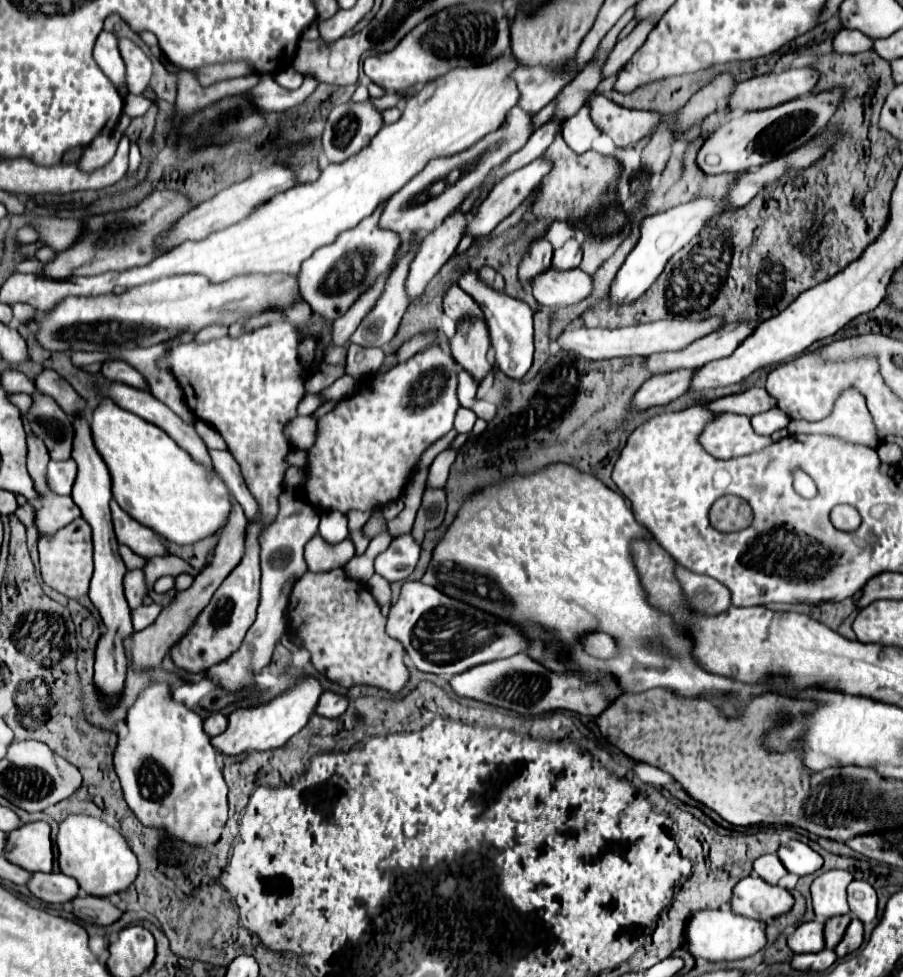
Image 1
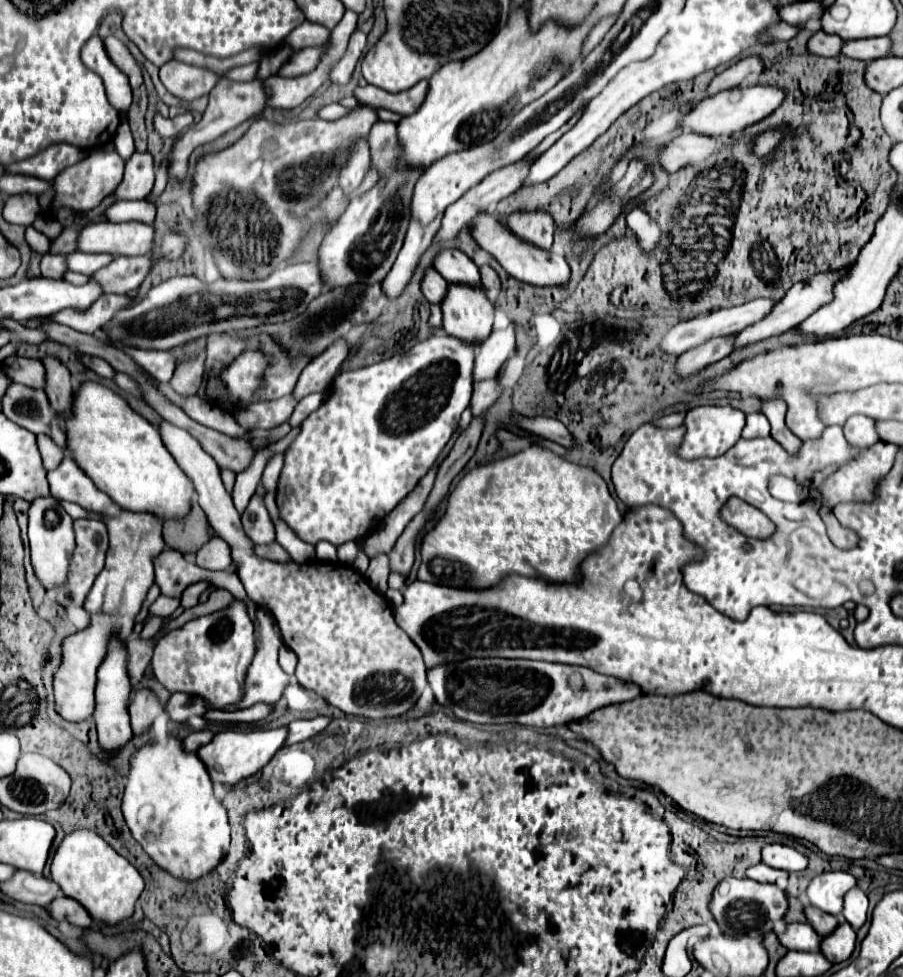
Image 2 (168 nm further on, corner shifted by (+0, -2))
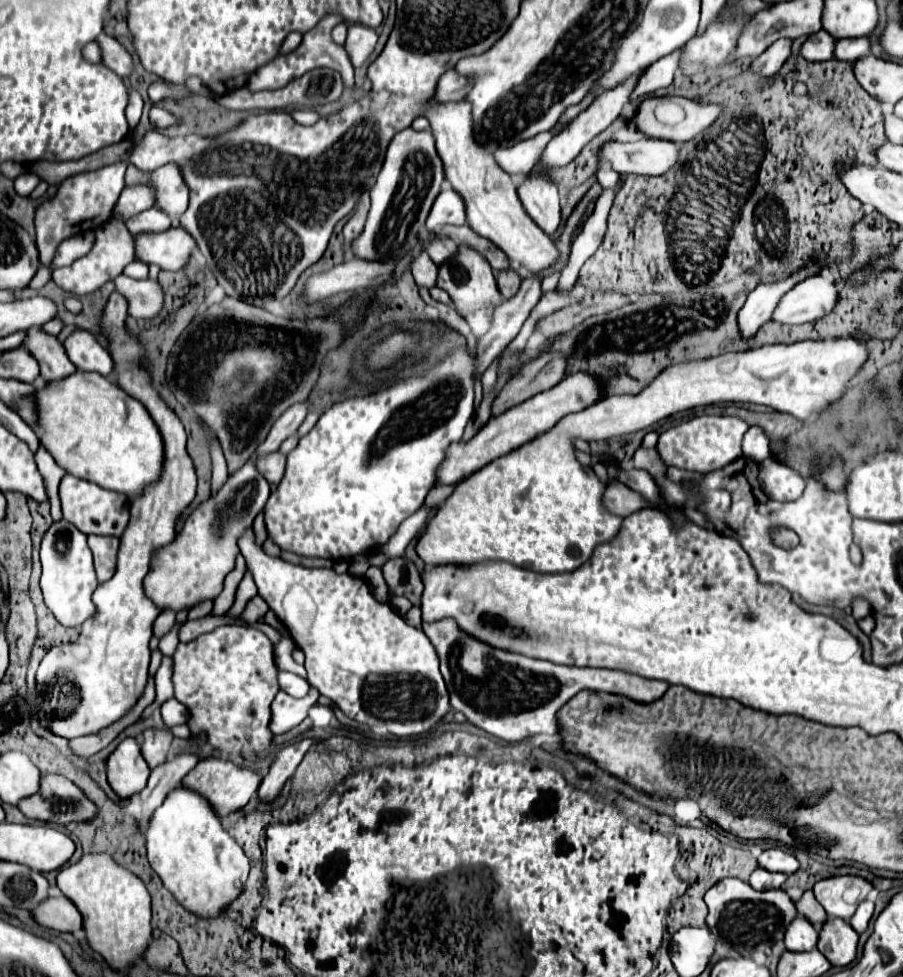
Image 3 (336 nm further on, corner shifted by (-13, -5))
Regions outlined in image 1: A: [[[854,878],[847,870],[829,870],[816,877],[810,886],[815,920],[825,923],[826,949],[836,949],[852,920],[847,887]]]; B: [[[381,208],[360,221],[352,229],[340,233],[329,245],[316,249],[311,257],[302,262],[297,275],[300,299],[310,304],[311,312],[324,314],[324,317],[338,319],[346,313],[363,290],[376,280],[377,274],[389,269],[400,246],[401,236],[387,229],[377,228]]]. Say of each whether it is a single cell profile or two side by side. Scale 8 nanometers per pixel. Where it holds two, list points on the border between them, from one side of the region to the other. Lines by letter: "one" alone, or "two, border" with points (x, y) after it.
A: two, border (849, 914), (832, 916), (824, 922)
B: one

